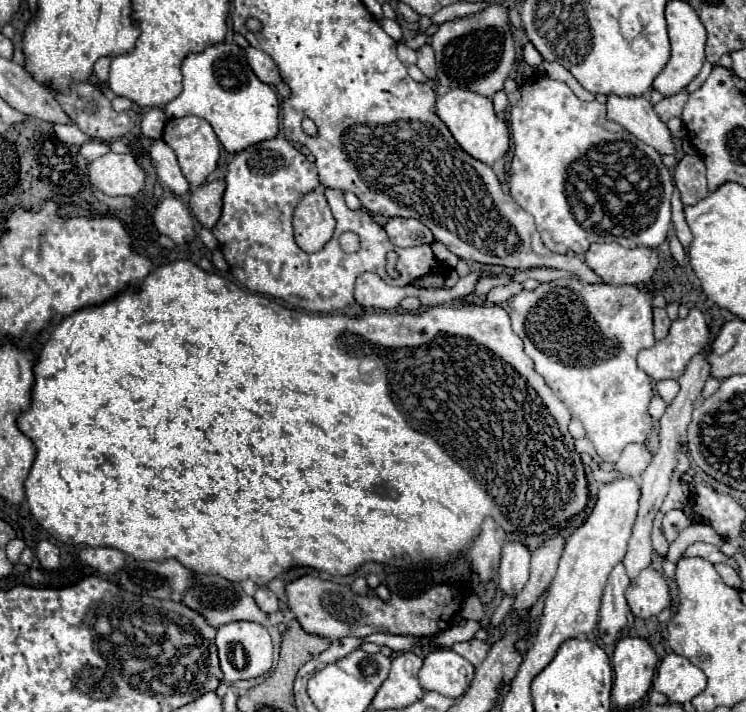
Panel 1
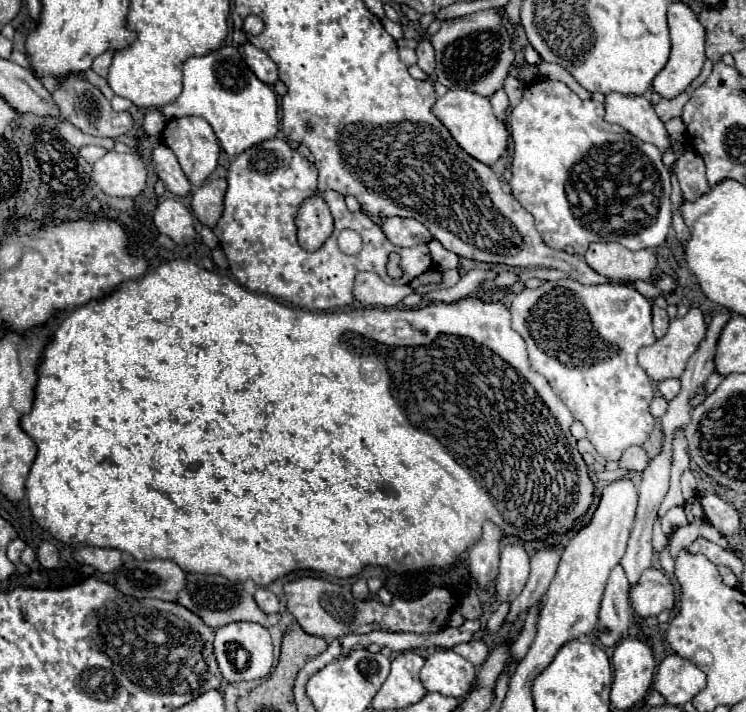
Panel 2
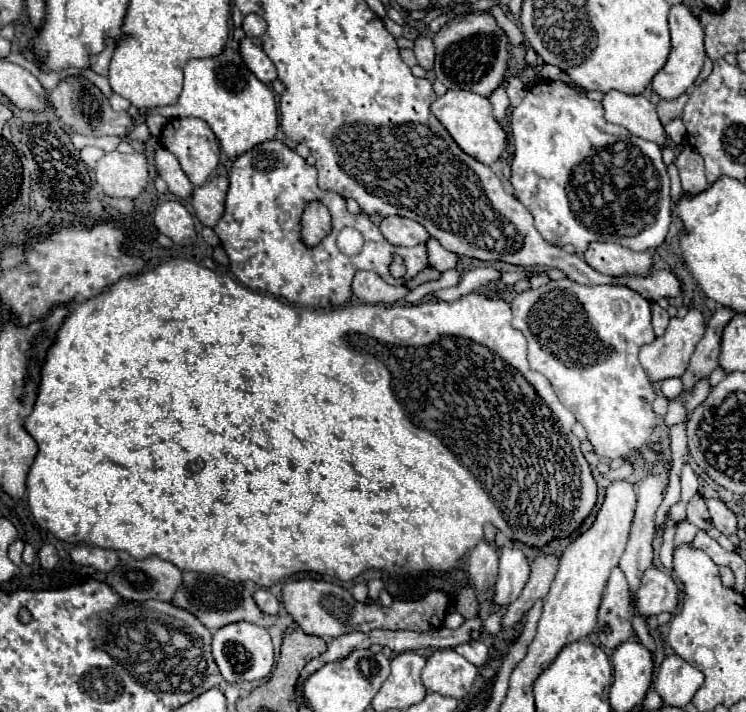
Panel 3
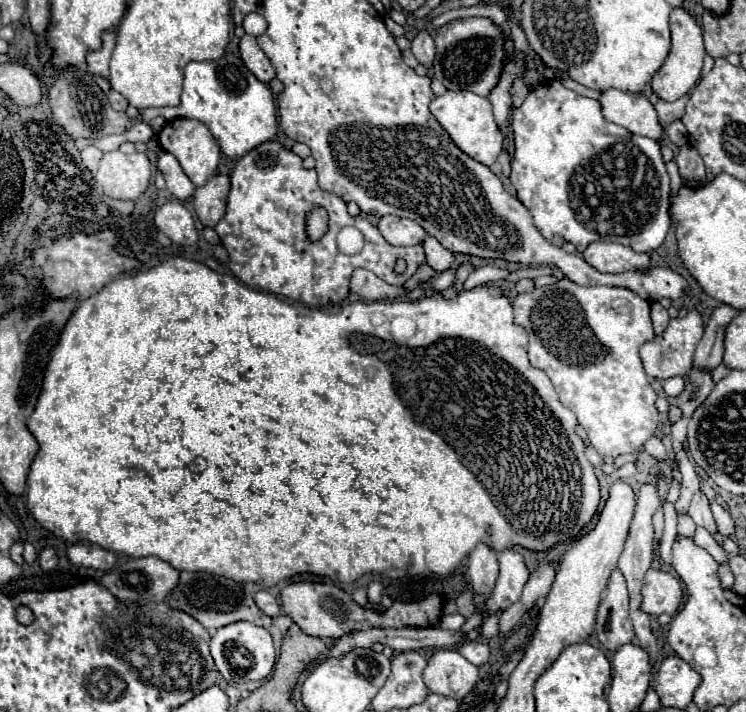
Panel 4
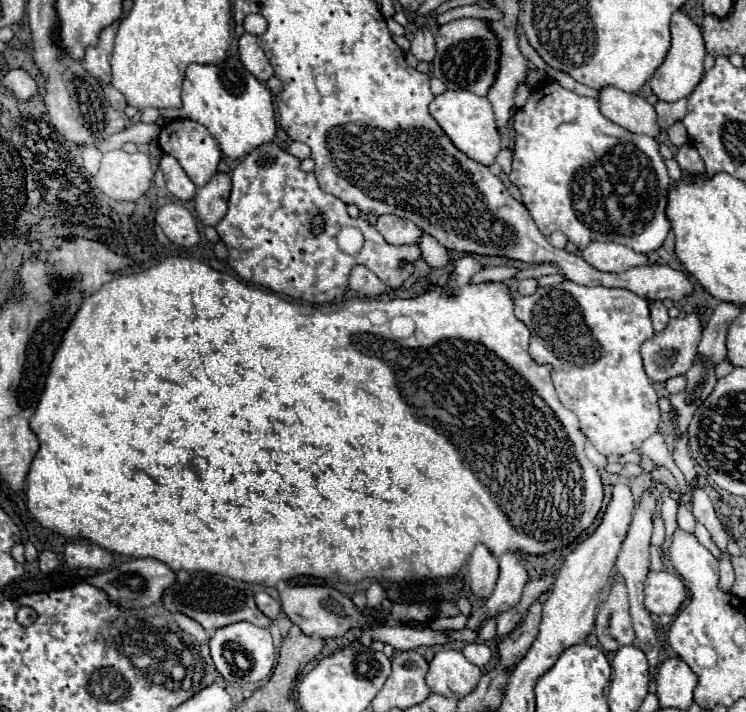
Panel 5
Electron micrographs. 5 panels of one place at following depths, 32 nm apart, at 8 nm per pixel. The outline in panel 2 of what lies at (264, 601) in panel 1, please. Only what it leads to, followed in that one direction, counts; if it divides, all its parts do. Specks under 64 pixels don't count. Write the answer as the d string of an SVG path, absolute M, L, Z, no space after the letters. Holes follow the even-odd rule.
M258 588L256 594L254 594L254 600L260 606L260 610L264 610L266 614L276 614L278 608L280 608L278 598L270 590L266 590L266 588Z

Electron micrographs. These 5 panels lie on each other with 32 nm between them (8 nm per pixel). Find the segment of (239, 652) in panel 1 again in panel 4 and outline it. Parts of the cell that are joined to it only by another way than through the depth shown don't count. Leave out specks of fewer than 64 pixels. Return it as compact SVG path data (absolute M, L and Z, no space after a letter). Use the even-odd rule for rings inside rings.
M236 622L224 628L218 628L210 640L210 652L218 672L230 684L244 682L244 680L264 680L272 672L276 662L270 632L262 626L248 624L248 622Z

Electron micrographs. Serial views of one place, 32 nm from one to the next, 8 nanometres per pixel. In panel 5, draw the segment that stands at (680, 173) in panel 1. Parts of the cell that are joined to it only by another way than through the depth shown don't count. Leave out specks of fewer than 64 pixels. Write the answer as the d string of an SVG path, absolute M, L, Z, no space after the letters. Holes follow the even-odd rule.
M684 144L676 152L676 162L680 164L684 174L702 174L704 172L704 160L696 152L692 144Z

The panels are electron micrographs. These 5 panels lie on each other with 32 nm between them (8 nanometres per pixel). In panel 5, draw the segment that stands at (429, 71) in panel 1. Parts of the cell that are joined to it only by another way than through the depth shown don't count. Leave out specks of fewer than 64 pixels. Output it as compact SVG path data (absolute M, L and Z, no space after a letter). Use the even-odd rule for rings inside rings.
M422 26L422 28L416 32L416 36L414 36L414 40L412 40L410 52L412 52L418 60L424 60L424 62L430 62L430 60L434 58L434 54L436 54L436 44L434 44L432 32L430 32L426 26Z

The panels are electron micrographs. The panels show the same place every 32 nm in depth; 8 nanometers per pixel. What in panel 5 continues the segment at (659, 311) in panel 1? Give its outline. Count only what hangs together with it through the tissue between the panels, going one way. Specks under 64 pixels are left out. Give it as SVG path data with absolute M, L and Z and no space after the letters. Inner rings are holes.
M650 302L650 318L652 318L652 324L654 324L654 330L660 332L666 328L668 324L668 310L662 302Z

